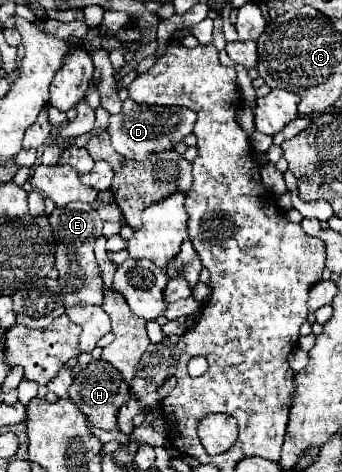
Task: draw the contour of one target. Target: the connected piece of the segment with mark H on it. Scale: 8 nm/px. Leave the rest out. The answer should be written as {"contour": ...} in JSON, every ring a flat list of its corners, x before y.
{"contour":[[102,359,90,361,88,367,84,367,78,377,70,385,70,399,82,409,82,413,88,417,88,421,94,427,100,427,104,431,116,431,118,429,118,411,120,407,132,397,130,387,126,385,124,377,118,373,116,367,108,365]]}

